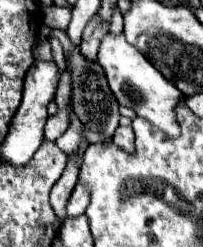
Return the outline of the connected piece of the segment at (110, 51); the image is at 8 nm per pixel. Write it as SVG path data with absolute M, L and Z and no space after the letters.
M109 33L105 39L101 39L97 61L105 69L107 83L113 89L113 93L115 93L115 97L117 97L117 101L121 105L131 107L139 117L145 117L147 121L151 121L157 129L161 129L169 137L177 137L179 135L179 123L175 119L173 107L179 103L181 91L171 81L167 81L147 61L147 57L137 47L129 45L125 41L125 35L123 33L117 33L117 35Z

